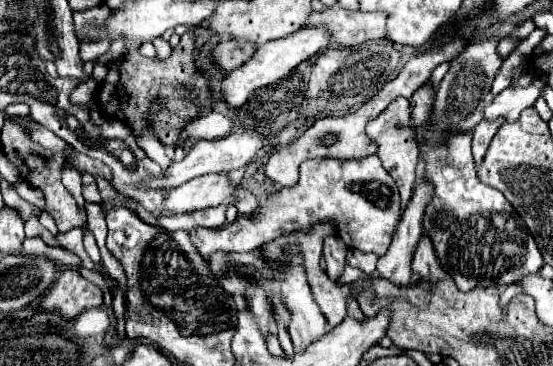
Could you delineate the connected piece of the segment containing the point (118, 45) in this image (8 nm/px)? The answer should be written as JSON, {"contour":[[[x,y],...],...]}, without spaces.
{"contour":[[[119,38],[111,43],[109,51],[98,59],[98,63],[106,64],[111,60],[117,60],[123,56],[125,44],[123,39]]]}

